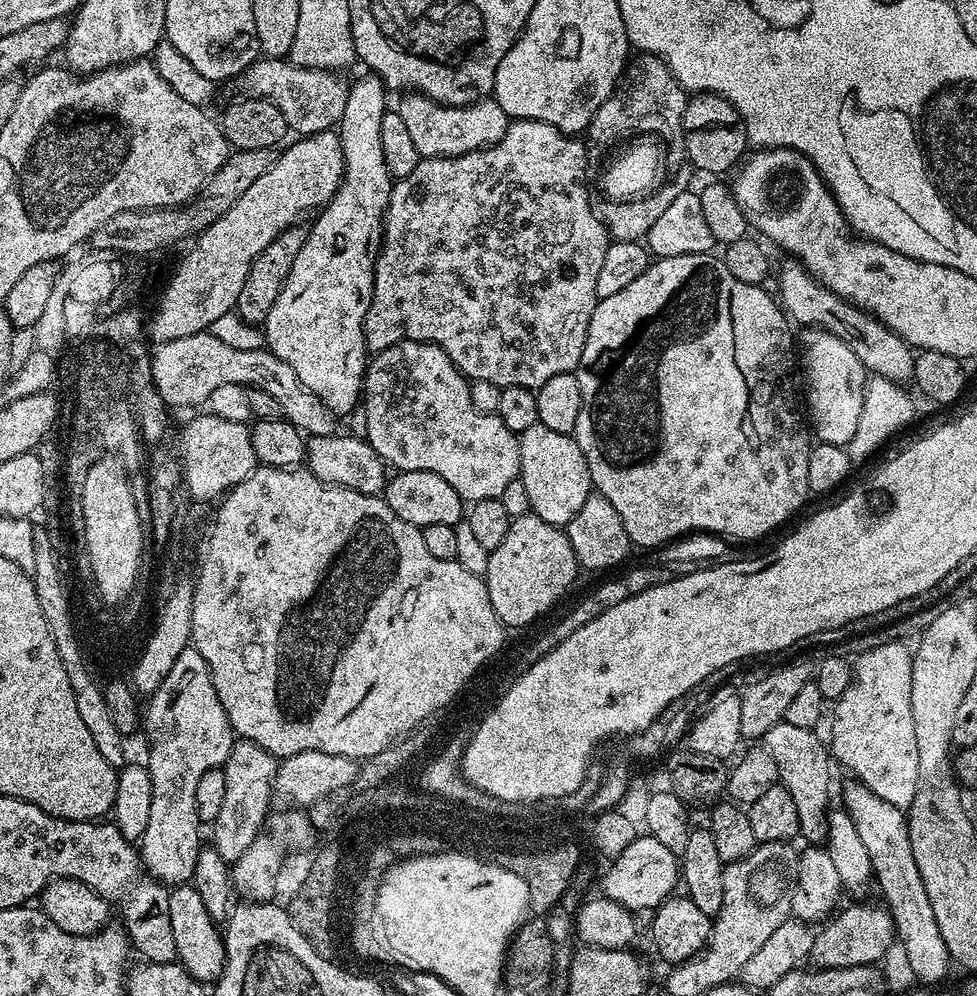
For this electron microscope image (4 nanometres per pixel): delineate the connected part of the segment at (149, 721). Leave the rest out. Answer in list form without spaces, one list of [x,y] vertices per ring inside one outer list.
[[[194,647],[184,648],[182,654],[174,658],[174,666],[170,666],[166,678],[162,678],[162,682],[150,693],[147,700],[148,709],[144,708],[142,712],[142,732],[148,735],[146,767],[154,786],[154,798],[150,802],[146,834],[142,834],[138,842],[140,863],[151,879],[158,880],[165,886],[187,884],[194,874],[194,866],[198,862],[202,847],[202,825],[198,810],[194,810],[194,790],[198,787],[198,778],[202,778],[206,770],[224,767],[234,743],[234,733],[232,724],[226,718],[226,710],[222,710],[218,690],[214,690],[210,670],[202,654],[198,654]]]

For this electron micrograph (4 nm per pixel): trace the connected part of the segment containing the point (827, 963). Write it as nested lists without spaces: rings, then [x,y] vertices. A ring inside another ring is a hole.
[[[856,902],[853,908],[845,912],[837,911],[819,929],[814,938],[811,963],[817,968],[849,968],[850,966],[862,966],[863,964],[881,963],[880,959],[894,948],[896,927],[892,925],[892,915],[887,907],[876,904],[864,904],[868,902]]]

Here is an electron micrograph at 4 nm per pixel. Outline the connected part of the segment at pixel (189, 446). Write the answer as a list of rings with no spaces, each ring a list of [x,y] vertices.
[[[203,414],[204,416],[196,416],[184,428],[184,433],[180,436],[180,452],[178,448],[178,456],[182,461],[183,467],[183,483],[186,485],[186,491],[193,501],[196,500],[212,500],[223,497],[228,489],[234,487],[238,482],[242,482],[248,475],[256,469],[258,461],[254,454],[254,446],[252,445],[252,434],[248,424],[239,424],[238,422],[226,422],[226,418],[218,418],[211,414]]]

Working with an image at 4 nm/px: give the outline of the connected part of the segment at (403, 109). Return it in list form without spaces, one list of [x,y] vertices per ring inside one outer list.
[[[404,94],[398,105],[402,122],[406,125],[422,158],[434,156],[461,156],[489,144],[497,144],[506,134],[510,123],[509,116],[498,106],[494,98],[475,100],[467,108],[452,108],[448,104],[439,104],[429,96],[419,94]]]

